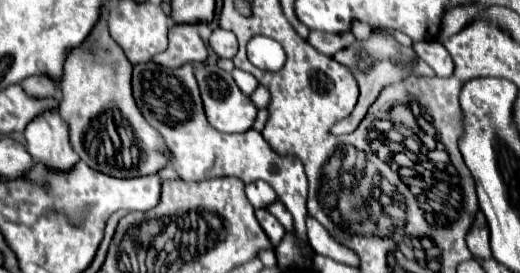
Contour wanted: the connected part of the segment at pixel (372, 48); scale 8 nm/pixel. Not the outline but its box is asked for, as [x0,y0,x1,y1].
[332,32,434,134]

